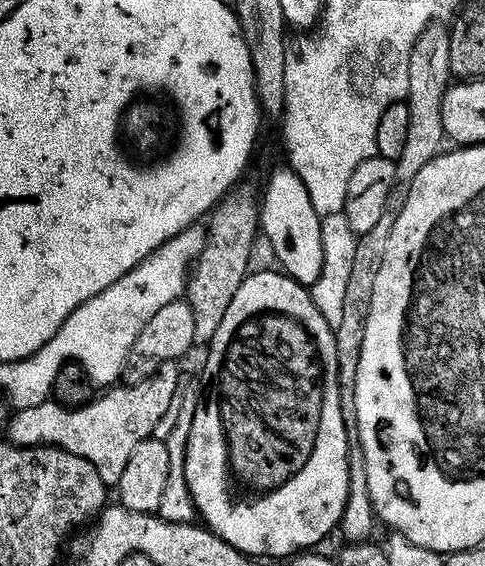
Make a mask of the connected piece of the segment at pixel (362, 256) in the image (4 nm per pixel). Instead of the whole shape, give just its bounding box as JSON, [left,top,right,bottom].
[335,23,450,543]

